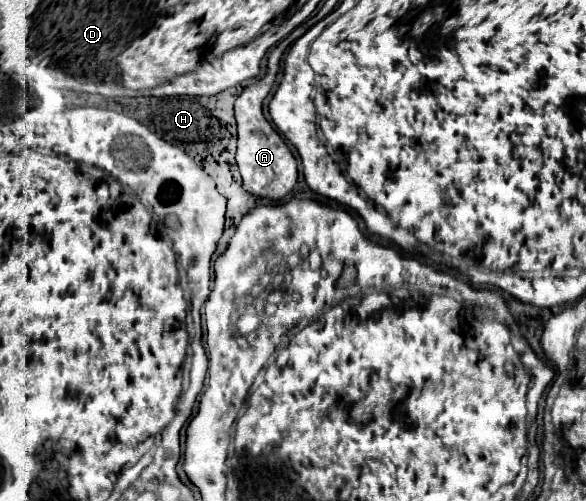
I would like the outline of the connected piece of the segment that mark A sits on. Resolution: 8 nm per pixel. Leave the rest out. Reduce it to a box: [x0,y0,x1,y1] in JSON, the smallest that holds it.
[236,34,298,200]

